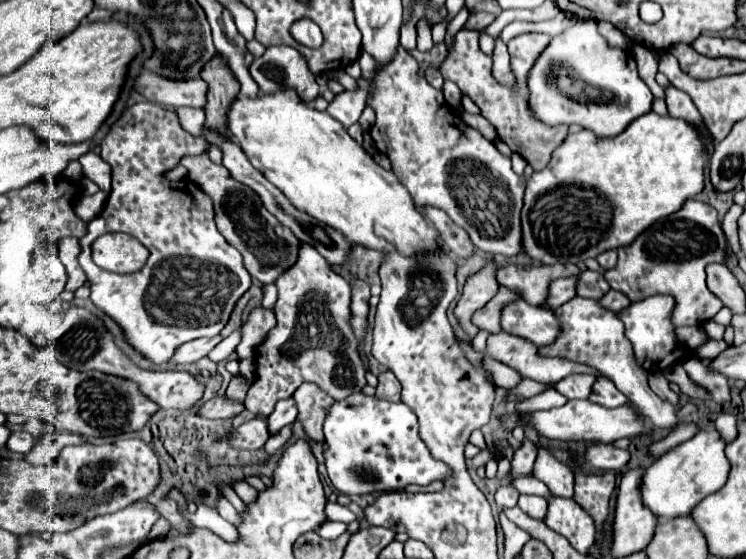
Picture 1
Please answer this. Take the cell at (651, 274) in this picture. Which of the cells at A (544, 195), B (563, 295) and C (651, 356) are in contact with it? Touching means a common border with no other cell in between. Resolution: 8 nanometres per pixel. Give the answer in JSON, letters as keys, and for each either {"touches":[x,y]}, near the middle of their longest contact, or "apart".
{"A":{"touches":[654,223]},"B":"apart","C":{"touches":[662,293]}}

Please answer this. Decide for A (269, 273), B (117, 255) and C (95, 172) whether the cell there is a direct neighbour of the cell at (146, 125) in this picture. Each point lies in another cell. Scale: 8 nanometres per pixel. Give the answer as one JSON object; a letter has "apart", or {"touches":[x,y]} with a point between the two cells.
{"A":{"touches":[217,228]},"B":{"touches":[112,271]},"C":{"touches":[111,170]}}

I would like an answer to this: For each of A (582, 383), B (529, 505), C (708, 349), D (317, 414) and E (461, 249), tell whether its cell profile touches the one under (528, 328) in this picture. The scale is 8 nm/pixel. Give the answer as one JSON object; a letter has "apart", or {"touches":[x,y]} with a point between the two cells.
{"A":"apart","B":"apart","C":"apart","D":"apart","E":"apart"}

